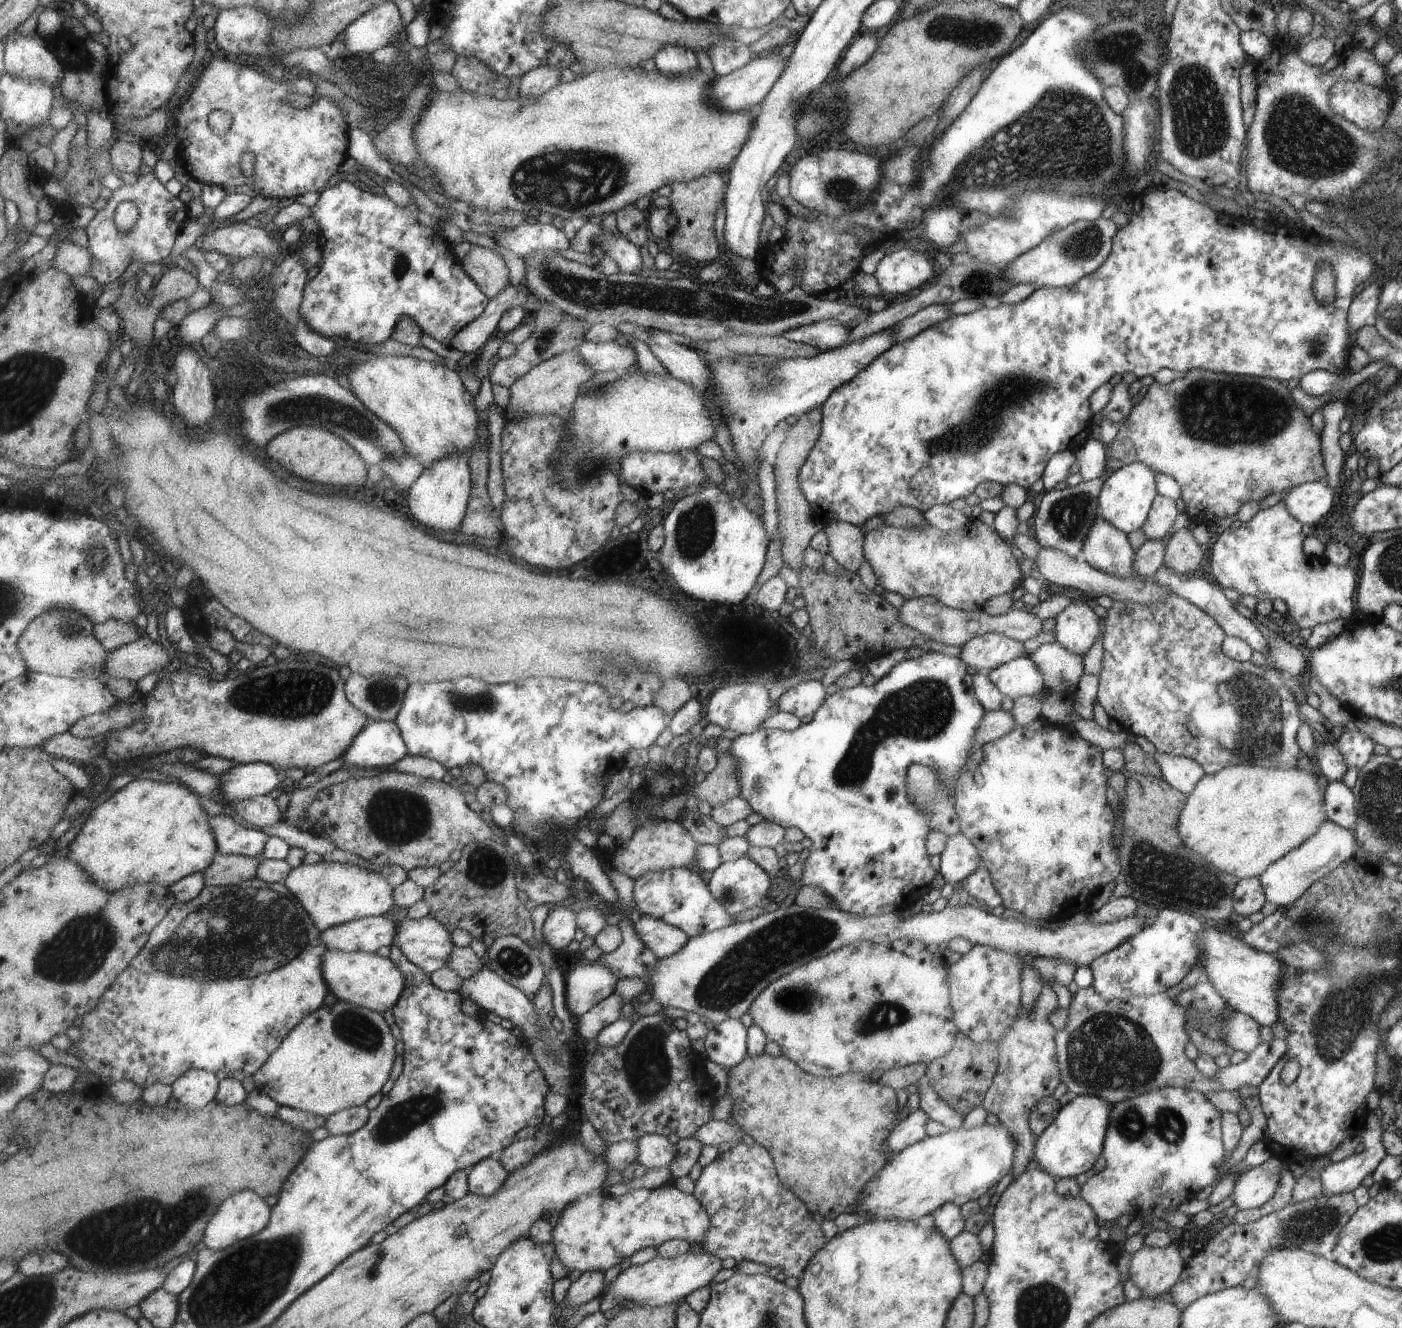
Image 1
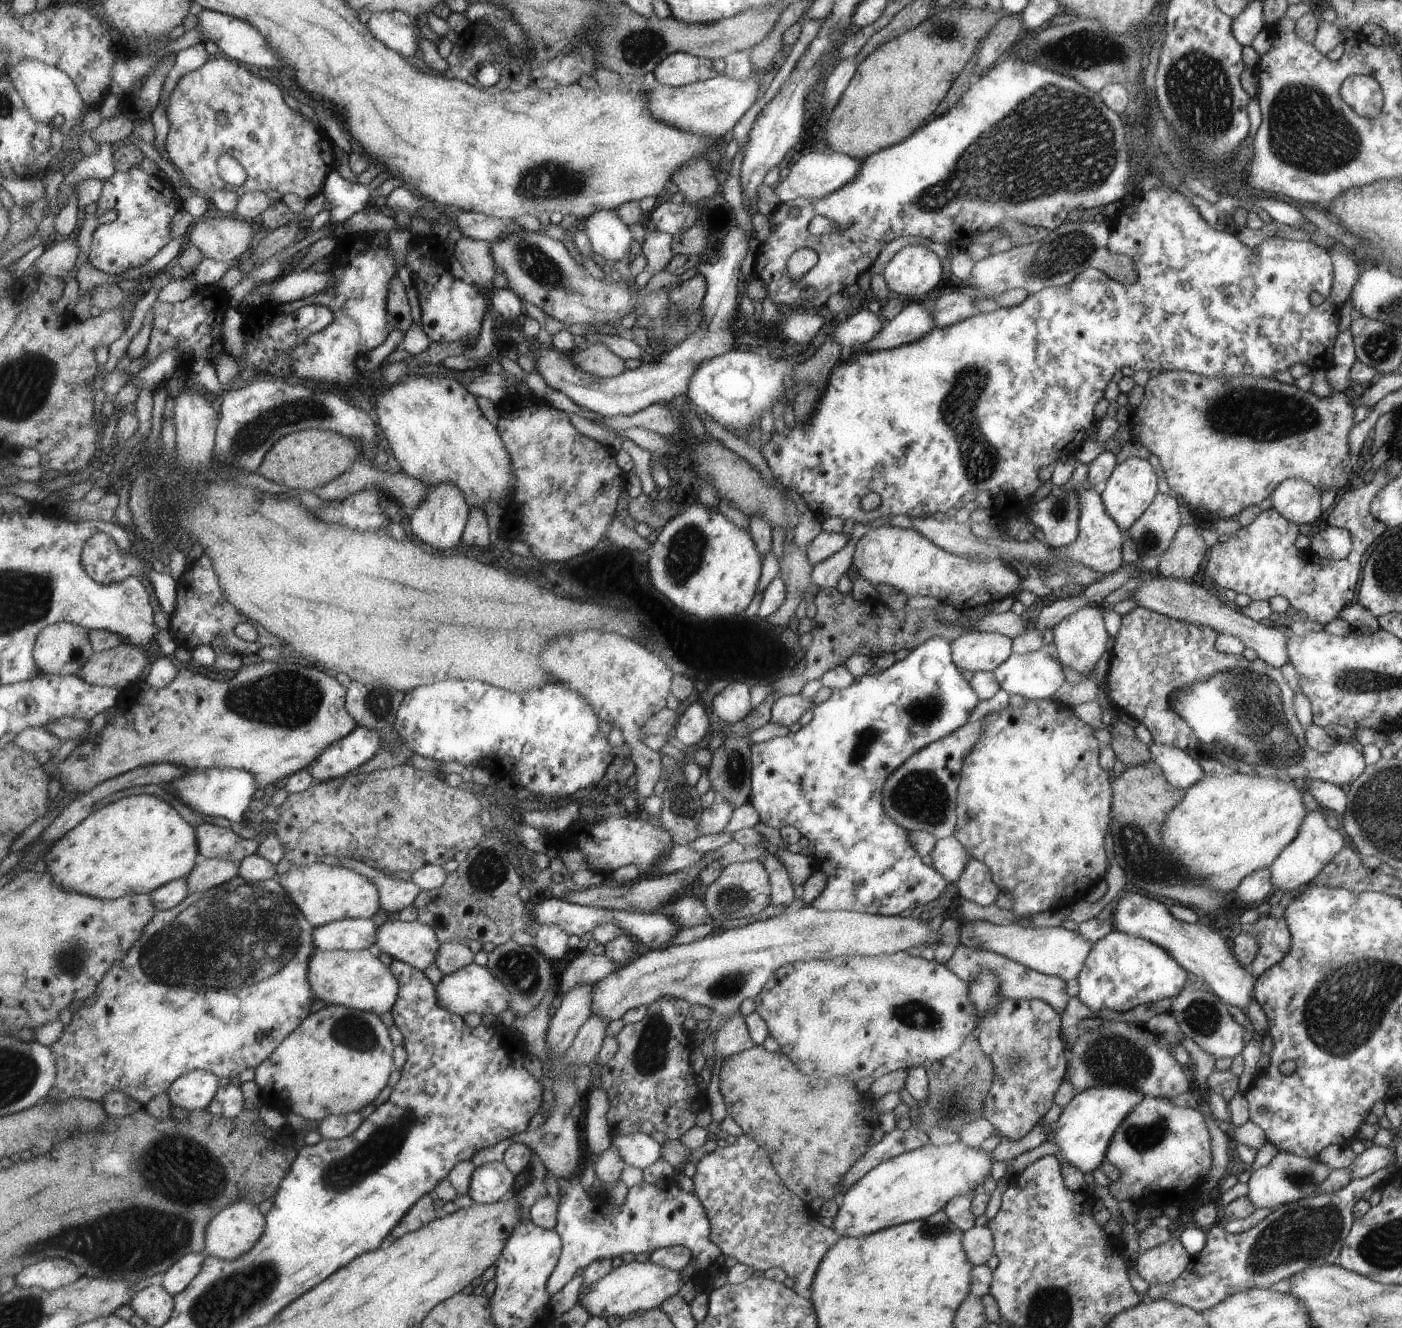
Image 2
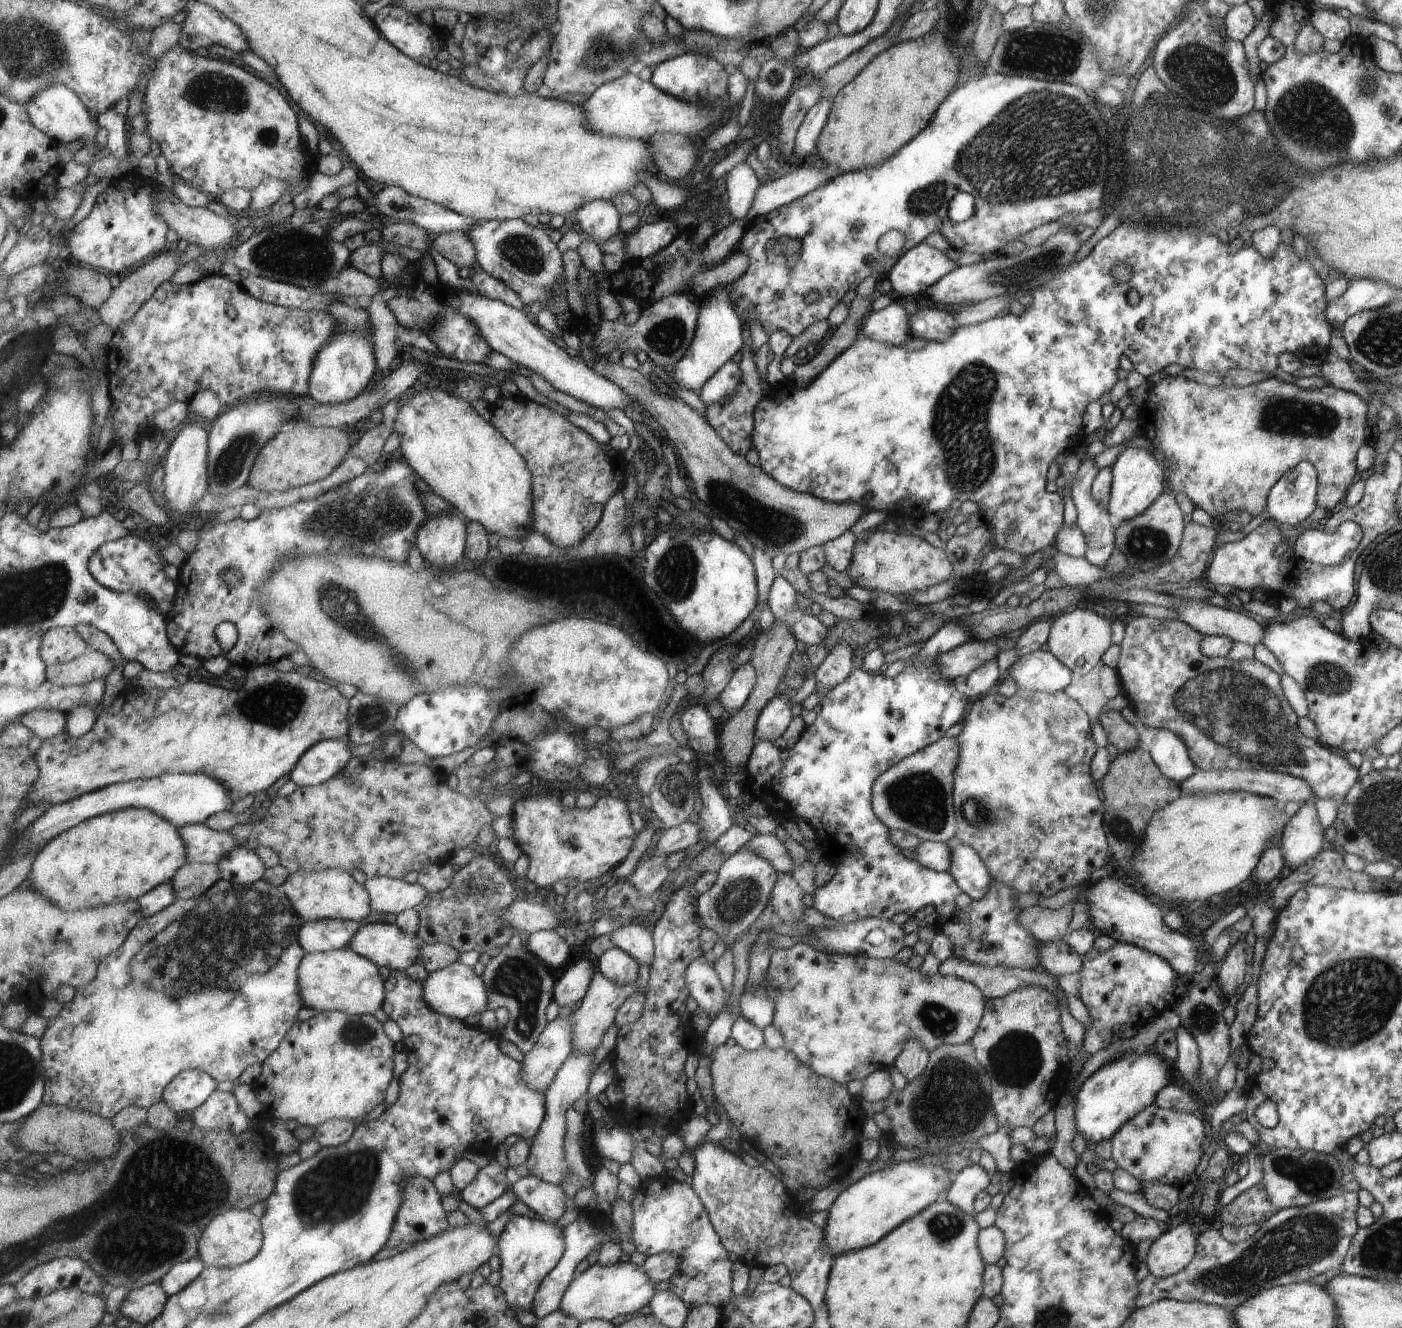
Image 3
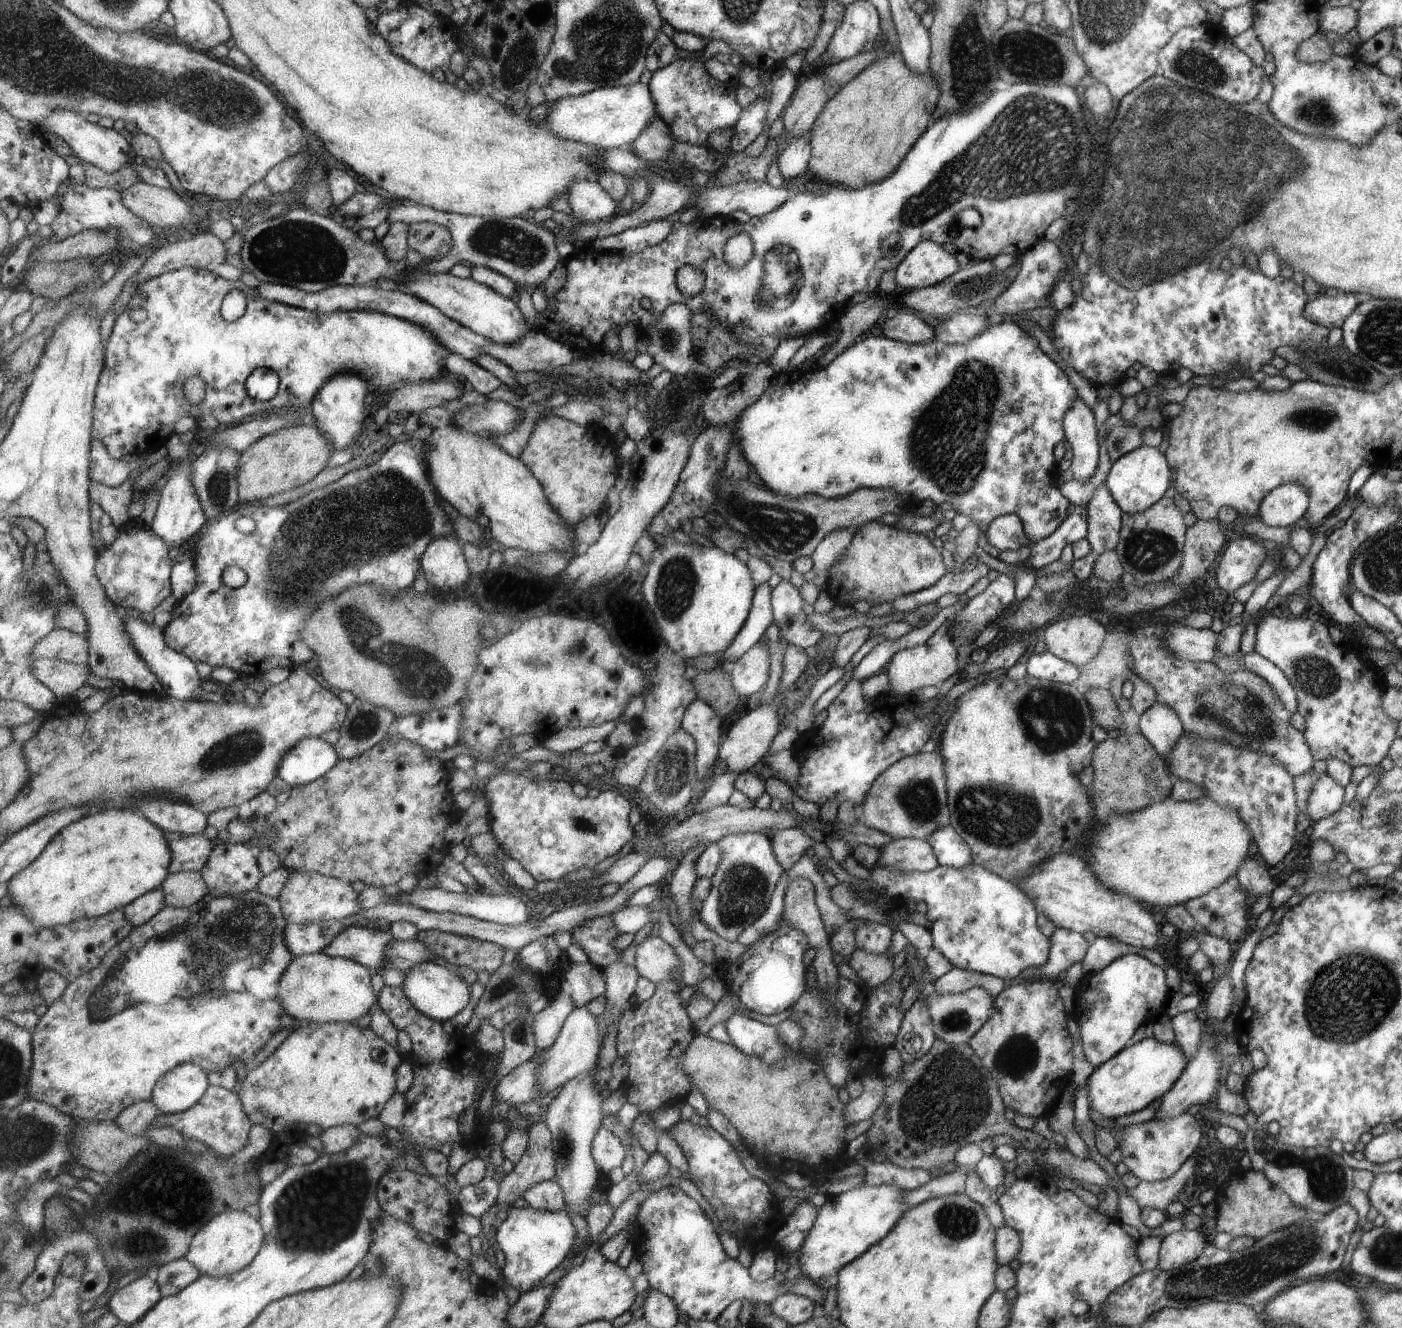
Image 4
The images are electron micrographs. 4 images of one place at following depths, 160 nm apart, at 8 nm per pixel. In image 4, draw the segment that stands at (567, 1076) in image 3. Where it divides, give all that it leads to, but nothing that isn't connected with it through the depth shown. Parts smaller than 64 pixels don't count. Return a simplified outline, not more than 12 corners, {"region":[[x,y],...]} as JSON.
{"region":[[529,1129],[528,1151],[500,1182],[506,1212],[535,1183],[557,1178],[551,1129]]}

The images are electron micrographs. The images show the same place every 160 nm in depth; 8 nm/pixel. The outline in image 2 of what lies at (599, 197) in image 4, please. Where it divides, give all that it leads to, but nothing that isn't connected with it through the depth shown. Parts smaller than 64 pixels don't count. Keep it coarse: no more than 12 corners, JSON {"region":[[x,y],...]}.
{"region":[[601,209],[581,227],[593,251],[612,265],[633,240],[615,209]]}

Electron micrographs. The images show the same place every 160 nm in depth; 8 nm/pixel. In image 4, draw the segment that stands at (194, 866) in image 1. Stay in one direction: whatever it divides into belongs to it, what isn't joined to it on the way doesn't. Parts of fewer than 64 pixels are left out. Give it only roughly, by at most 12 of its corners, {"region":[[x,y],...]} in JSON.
{"region":[[103,807],[9,881],[59,927],[123,910],[163,884],[166,831]]}

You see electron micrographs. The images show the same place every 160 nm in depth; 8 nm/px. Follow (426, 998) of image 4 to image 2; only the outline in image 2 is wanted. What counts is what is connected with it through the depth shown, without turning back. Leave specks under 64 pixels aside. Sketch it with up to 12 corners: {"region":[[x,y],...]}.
{"region":[[487,965],[444,975],[445,1008],[497,1016],[511,1010],[509,989]]}

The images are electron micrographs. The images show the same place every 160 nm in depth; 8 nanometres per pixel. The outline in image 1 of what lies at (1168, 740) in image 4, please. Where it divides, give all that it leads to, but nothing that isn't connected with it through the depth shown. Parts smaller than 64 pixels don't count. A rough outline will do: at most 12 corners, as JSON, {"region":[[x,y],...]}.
{"region":[[1161,754],[1161,778],[1186,796],[1204,776],[1189,758]]}

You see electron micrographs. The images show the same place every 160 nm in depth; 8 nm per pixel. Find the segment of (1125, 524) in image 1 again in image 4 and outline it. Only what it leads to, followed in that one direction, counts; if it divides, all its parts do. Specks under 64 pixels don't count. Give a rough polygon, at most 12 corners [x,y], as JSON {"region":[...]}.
{"region":[[1141,443],[1104,484],[1123,513],[1145,511],[1169,486],[1169,461]]}

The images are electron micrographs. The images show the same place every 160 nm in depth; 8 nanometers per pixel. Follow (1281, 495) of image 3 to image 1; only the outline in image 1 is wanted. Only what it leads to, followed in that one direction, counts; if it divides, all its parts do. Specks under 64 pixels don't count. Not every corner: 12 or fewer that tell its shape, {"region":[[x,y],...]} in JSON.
{"region":[[1311,481],[1291,487],[1285,510],[1315,524],[1333,506],[1334,490]]}

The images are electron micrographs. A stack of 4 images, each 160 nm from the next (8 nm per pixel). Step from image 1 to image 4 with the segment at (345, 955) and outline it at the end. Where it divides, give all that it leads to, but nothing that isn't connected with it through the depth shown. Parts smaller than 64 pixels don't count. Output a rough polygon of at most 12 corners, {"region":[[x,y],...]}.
{"region":[[321,951],[279,985],[285,1014],[352,1023],[377,1004],[373,970]]}

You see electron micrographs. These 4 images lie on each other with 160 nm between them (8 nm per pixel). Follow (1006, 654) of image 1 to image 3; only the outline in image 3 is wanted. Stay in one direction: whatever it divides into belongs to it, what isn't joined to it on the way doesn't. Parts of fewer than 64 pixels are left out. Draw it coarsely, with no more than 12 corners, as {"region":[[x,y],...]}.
{"region":[[965,641],[938,654],[941,678],[970,674],[997,656],[993,642]]}

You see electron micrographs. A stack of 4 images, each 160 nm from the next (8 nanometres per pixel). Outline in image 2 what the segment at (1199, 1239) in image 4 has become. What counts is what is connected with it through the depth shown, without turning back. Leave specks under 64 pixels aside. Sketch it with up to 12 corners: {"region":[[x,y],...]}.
{"region":[[1175,1237],[1140,1252],[1137,1274],[1149,1285],[1178,1278],[1190,1256]]}

